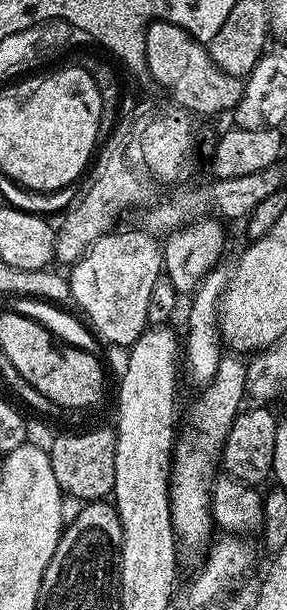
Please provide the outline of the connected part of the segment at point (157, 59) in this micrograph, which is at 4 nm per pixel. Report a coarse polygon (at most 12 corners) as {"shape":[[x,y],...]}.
{"shape":[[166,24],[171,48],[145,49],[151,78],[199,117],[233,110],[243,77]]}

